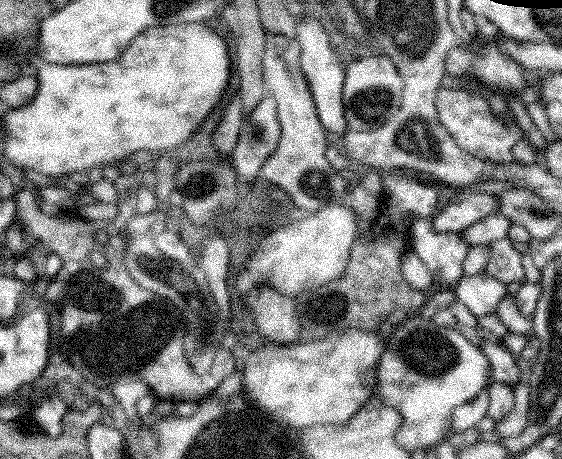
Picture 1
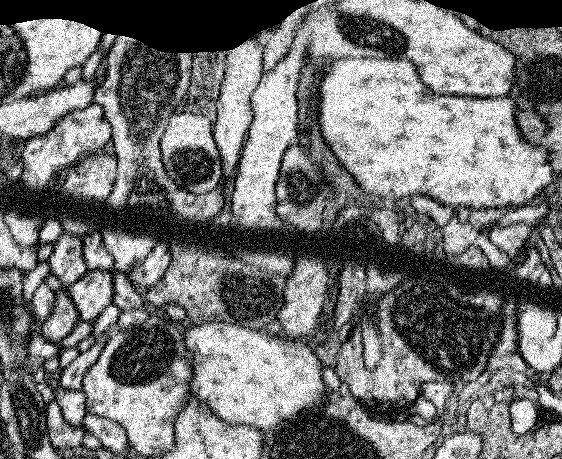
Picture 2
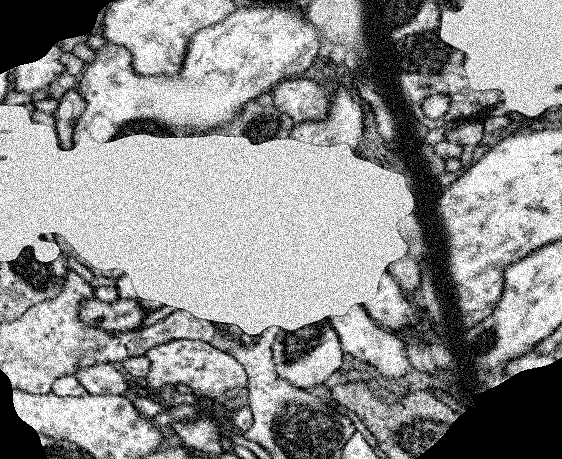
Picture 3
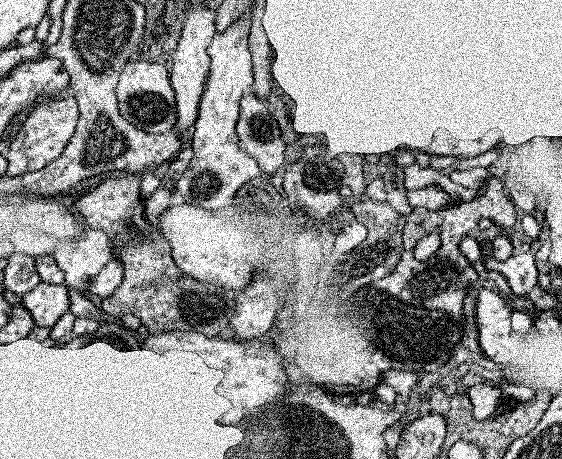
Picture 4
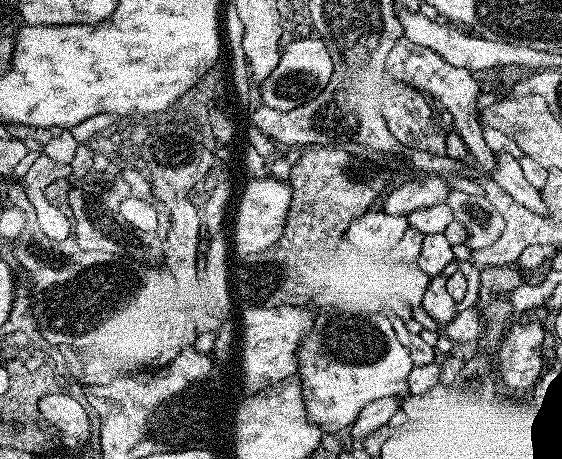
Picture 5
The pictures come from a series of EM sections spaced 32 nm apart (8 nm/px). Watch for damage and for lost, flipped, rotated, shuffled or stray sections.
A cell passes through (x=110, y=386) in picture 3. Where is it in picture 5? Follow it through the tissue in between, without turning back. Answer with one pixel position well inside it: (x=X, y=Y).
(x=509, y=175)

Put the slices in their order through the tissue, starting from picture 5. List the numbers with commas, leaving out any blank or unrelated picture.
5, 2, 4, 1, 3

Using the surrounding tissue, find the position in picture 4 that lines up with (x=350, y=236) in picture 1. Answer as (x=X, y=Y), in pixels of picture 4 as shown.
(x=173, y=239)

